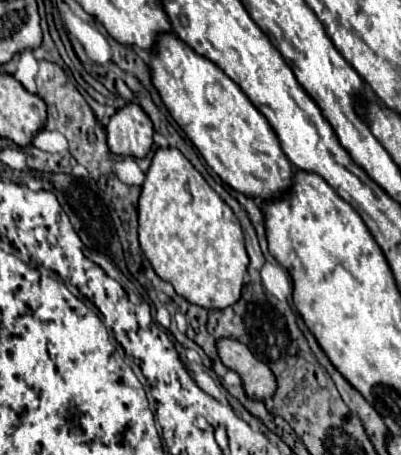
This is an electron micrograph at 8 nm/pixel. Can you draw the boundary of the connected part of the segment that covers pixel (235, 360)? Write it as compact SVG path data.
M221 338L217 342L217 350L219 350L223 364L241 376L249 400L263 402L265 398L275 394L275 390L277 390L275 374L271 372L269 366L259 362L245 344L241 344L237 340Z

